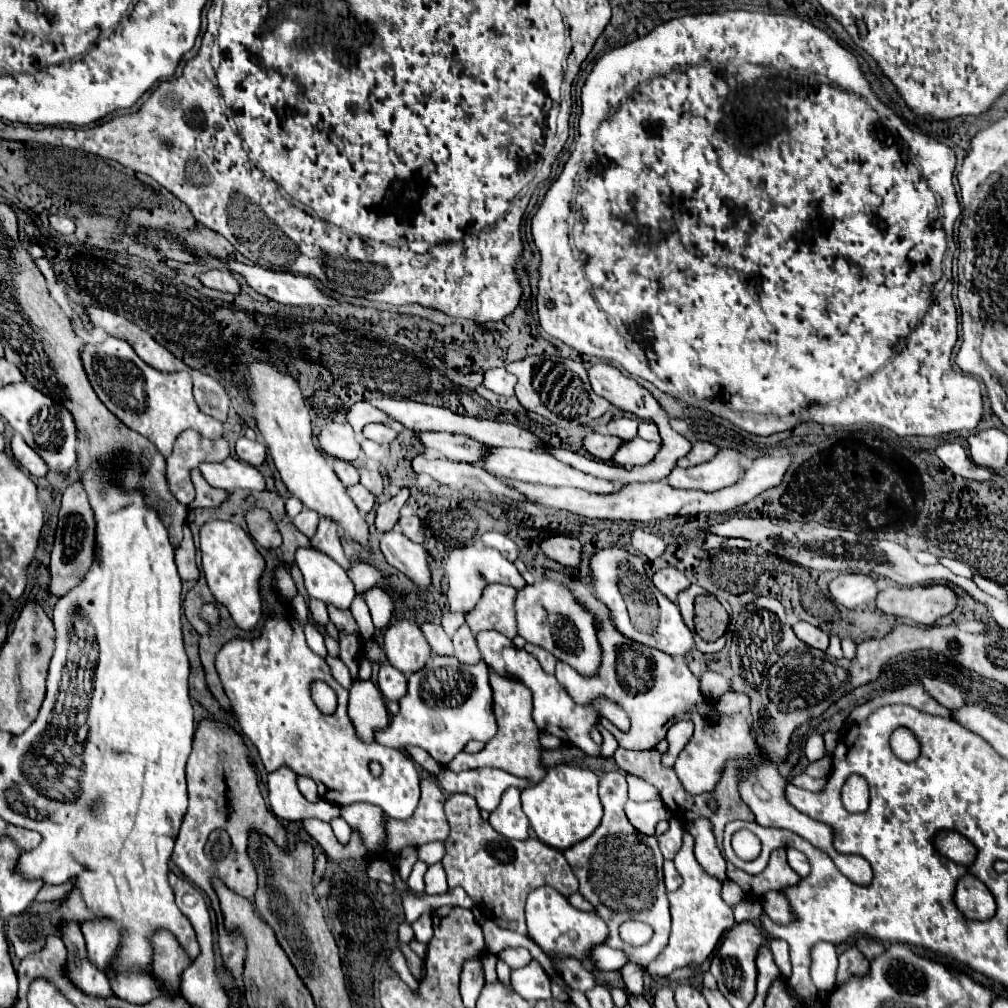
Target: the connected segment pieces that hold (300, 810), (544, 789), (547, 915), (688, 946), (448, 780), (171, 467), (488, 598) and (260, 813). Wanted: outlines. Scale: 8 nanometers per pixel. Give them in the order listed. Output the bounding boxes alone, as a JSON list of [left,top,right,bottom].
[[268,766,340,822],[522,766,602,850],[526,886,608,968],[648,832,734,978],[438,768,528,812],[166,432,230,506],[466,584,518,640],[172,720,286,896]]

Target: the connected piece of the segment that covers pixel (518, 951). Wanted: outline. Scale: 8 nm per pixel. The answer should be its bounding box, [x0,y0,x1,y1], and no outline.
[498,948,532,970]

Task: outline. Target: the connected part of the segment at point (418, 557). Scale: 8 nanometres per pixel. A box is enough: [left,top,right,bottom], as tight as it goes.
[380,530,430,586]

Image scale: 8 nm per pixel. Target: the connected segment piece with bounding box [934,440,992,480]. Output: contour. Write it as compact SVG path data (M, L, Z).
M946 440L946 442L938 444L934 452L954 474L960 474L962 478L972 478L972 480L990 480L992 478L992 472L988 468L974 464L968 458L962 444L958 444L954 440Z

